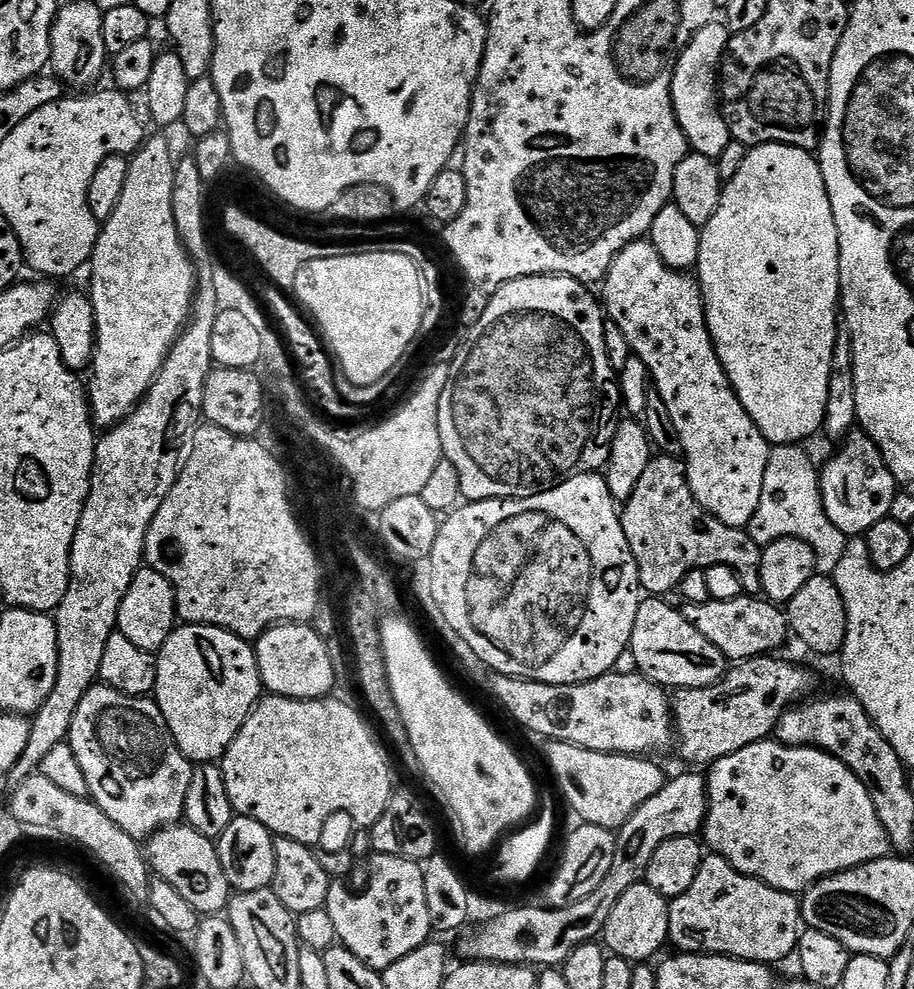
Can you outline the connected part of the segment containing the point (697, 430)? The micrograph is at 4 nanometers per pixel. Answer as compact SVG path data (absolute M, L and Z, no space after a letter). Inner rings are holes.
M641 238L625 246L618 258L614 258L602 281L603 288L602 307L607 319L613 320L622 334L626 334L626 342L632 347L634 355L648 367L654 390L662 402L666 402L666 410L670 418L674 418L674 426L678 426L692 497L705 512L726 522L726 526L747 529L758 510L758 502L762 502L762 478L766 478L766 462L772 448L750 414L746 414L732 383L728 381L708 329L704 296L697 277L670 267L662 254L658 254L647 239Z

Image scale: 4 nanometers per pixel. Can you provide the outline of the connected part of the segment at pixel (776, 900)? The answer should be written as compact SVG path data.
M715 854L705 855L694 886L690 886L686 894L675 897L668 906L668 939L684 954L733 956L735 960L776 966L779 960L795 953L801 931L800 900L793 893L779 892L753 876L742 874L729 860Z

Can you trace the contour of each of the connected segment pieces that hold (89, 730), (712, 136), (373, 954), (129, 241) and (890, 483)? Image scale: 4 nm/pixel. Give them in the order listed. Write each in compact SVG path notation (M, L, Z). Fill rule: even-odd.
M97 683L88 691L86 698L82 698L82 702L78 702L78 714L74 714L66 743L74 750L74 758L78 758L78 762L82 766L82 774L86 774L88 796L115 824L122 826L122 830L126 830L126 834L144 842L149 836L159 832L161 828L170 828L174 824L181 823L186 806L186 790L190 790L190 778L194 765L191 760L186 759L182 750L178 750L178 746L170 734L170 726L166 726L166 718L162 718L162 710L156 705L155 699L122 694L118 690L107 688L105 684Z
M713 18L694 34L694 38L680 53L680 61L676 63L676 73L672 79L672 105L691 151L713 158L720 158L728 144L733 143L728 124L724 121L721 101L718 99L720 66L724 52L728 49L729 39L727 23L720 21L719 24L719 19Z
M379 854L373 855L372 860L372 877L368 880L368 885L365 886L364 892L356 893L351 892L346 885L343 884L343 879L336 878L333 879L330 890L328 891L328 902L327 910L330 914L330 918L334 921L334 930L336 931L337 941L343 947L346 947L350 950L350 954L354 954L354 958L362 958L362 962L366 962L366 966L377 970L386 969L402 958L406 958L408 954L412 951L418 950L423 944L429 943L430 937L433 935L432 923L430 922L430 910L426 907L426 882L424 881L424 869L418 863L415 864L414 861L408 860L407 855L402 856L382 856Z
M156 136L153 140L152 137L145 139L135 155L129 159L128 177L126 178L126 187L122 189L122 198L118 198L118 206L114 206L114 214L110 214L110 218L103 221L96 249L92 251L92 259L90 261L90 269L92 268L92 288L90 287L90 295L92 305L94 306L94 314L96 315L96 352L92 355L92 363L90 365L92 377L87 377L86 391L92 419L95 427L100 430L107 430L113 424L120 423L120 421L125 420L136 409L136 405L139 404L140 399L146 395L152 383L156 381L156 375L162 370L164 360L172 349L172 344L178 339L181 332L184 331L192 314L192 306L198 287L198 269L192 257L189 256L187 248L184 247L183 241L180 240L178 226L174 220L172 195L174 194L176 166L177 161L175 159L172 160L172 152L168 149L168 144L162 137Z
M853 430L844 437L840 448L828 465L820 472L820 493L824 509L849 538L863 537L874 526L874 522L889 519L890 502L894 502L898 485L891 470L886 466L878 446L862 430ZM841 447L841 448L840 448Z

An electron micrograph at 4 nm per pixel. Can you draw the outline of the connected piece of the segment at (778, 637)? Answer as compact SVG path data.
M745 594L729 600L710 598L701 604L685 603L682 611L690 626L694 626L703 636L710 638L710 642L714 642L714 646L722 650L729 662L753 660L756 656L775 653L780 650L776 648L782 647L784 639L789 639L790 636L785 609L756 594Z

